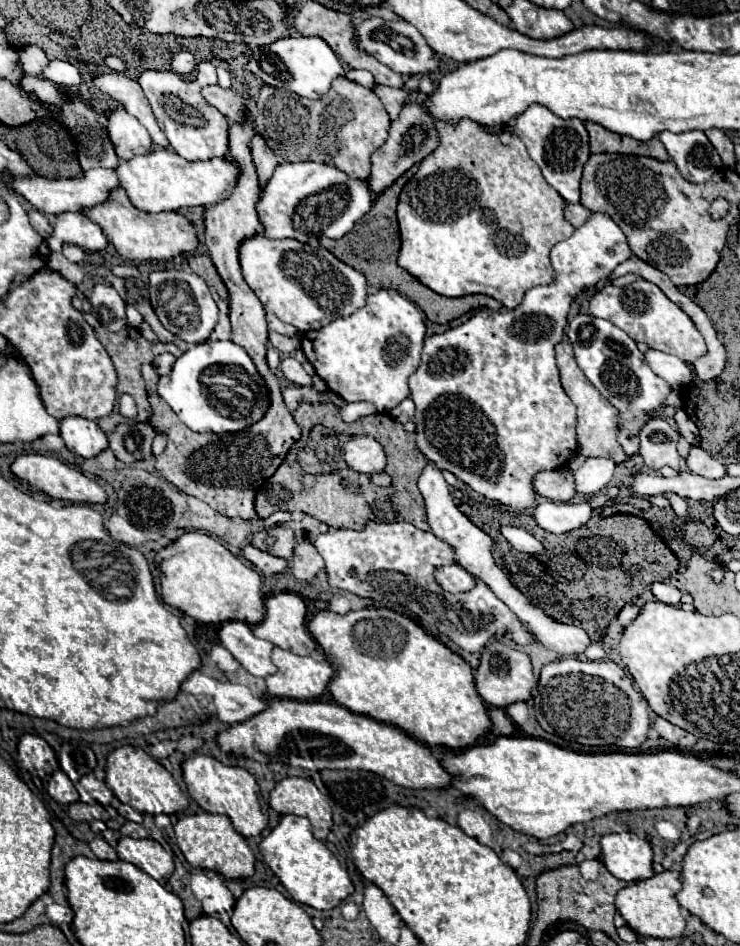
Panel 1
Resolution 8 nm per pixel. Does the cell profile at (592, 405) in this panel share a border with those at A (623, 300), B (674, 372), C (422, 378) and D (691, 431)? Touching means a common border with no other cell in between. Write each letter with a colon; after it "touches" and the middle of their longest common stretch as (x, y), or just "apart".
A: apart
B: apart
C: touches (567, 395)
D: apart

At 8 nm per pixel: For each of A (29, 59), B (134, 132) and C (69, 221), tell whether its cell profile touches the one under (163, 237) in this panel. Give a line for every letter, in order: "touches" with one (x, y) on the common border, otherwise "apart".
A: apart
B: apart
C: touches (96, 223)

